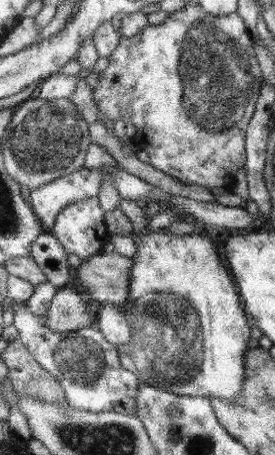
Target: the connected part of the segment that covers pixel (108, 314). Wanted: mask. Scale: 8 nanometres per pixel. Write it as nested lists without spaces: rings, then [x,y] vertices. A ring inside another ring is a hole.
[[[104,303],[99,310],[94,326],[116,348],[132,340],[131,328],[125,314],[109,303]]]

